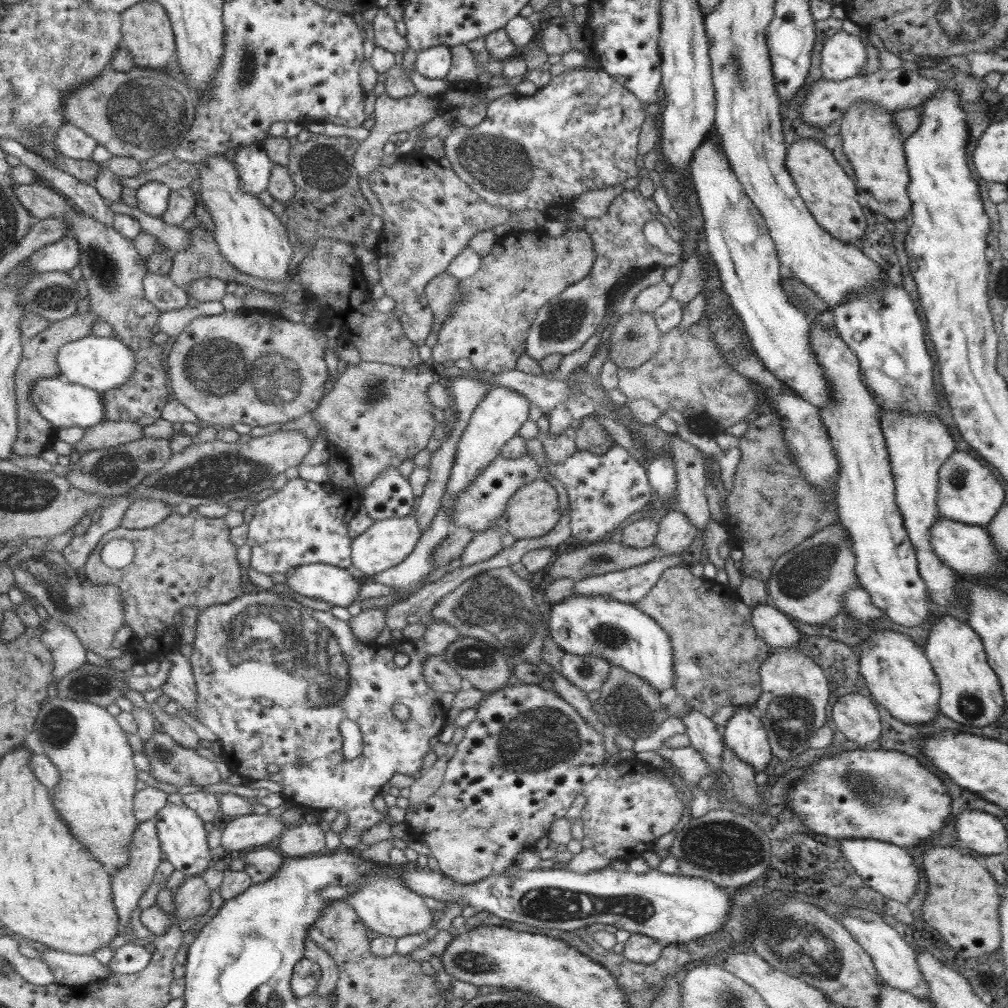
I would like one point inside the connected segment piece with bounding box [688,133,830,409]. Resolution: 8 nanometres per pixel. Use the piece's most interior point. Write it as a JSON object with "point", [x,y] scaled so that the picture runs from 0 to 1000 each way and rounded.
{"point":[733,241]}

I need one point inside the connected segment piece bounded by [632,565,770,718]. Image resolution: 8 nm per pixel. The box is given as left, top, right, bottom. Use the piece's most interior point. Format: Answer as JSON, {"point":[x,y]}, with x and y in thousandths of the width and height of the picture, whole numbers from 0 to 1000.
{"point":[711,649]}

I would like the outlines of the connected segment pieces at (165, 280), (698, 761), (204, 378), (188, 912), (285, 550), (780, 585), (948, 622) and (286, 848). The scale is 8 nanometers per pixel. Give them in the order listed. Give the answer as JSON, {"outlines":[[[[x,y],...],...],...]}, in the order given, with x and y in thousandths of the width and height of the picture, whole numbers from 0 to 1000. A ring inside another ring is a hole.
{"outlines":[[[[146,268],[142,278],[145,296],[159,310],[183,306],[187,303],[188,292],[173,282],[168,273],[153,272]]],[[[687,740],[677,742],[657,741],[650,744],[651,747],[668,757],[674,764],[674,768],[682,777],[693,776],[694,772],[703,768],[703,758],[696,749]]],[[[238,307],[234,309],[216,310],[211,313],[198,313],[188,321],[178,332],[174,334],[169,352],[167,353],[167,367],[168,371],[168,386],[173,391],[173,395],[179,400],[183,401],[187,406],[191,407],[191,410],[203,422],[212,422],[216,425],[227,425],[236,419],[240,421],[247,421],[248,423],[266,423],[266,421],[286,421],[298,413],[302,413],[304,409],[310,409],[317,401],[317,397],[321,395],[321,383],[326,377],[326,368],[322,358],[324,333],[322,333],[319,325],[307,325],[301,319],[291,319],[284,317],[273,309],[252,309]]],[[[198,867],[186,869],[184,874],[173,883],[175,913],[179,916],[202,908],[208,901],[208,886],[209,883]]],[[[286,475],[274,489],[253,499],[243,538],[249,544],[247,562],[264,570],[285,569],[293,562],[313,559],[343,564],[349,561],[345,521],[357,502],[359,493],[352,487],[335,486],[327,478]]],[[[828,517],[771,554],[761,576],[762,596],[789,617],[818,619],[834,607],[836,589],[851,580],[848,560],[845,535]]],[[[944,611],[933,613],[925,620],[917,647],[931,672],[934,685],[932,703],[937,710],[962,724],[964,722],[960,720],[974,722],[990,714],[998,701],[993,679],[980,659],[973,633],[960,618]]],[[[301,817],[279,827],[277,841],[287,850],[313,849],[324,845],[322,826],[316,818]]]]}

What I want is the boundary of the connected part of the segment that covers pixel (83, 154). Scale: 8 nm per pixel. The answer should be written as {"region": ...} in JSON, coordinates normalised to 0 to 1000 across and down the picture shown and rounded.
{"region":[[[62,123],[55,131],[55,146],[63,155],[75,159],[87,159],[97,144],[83,130],[71,123]]]}

